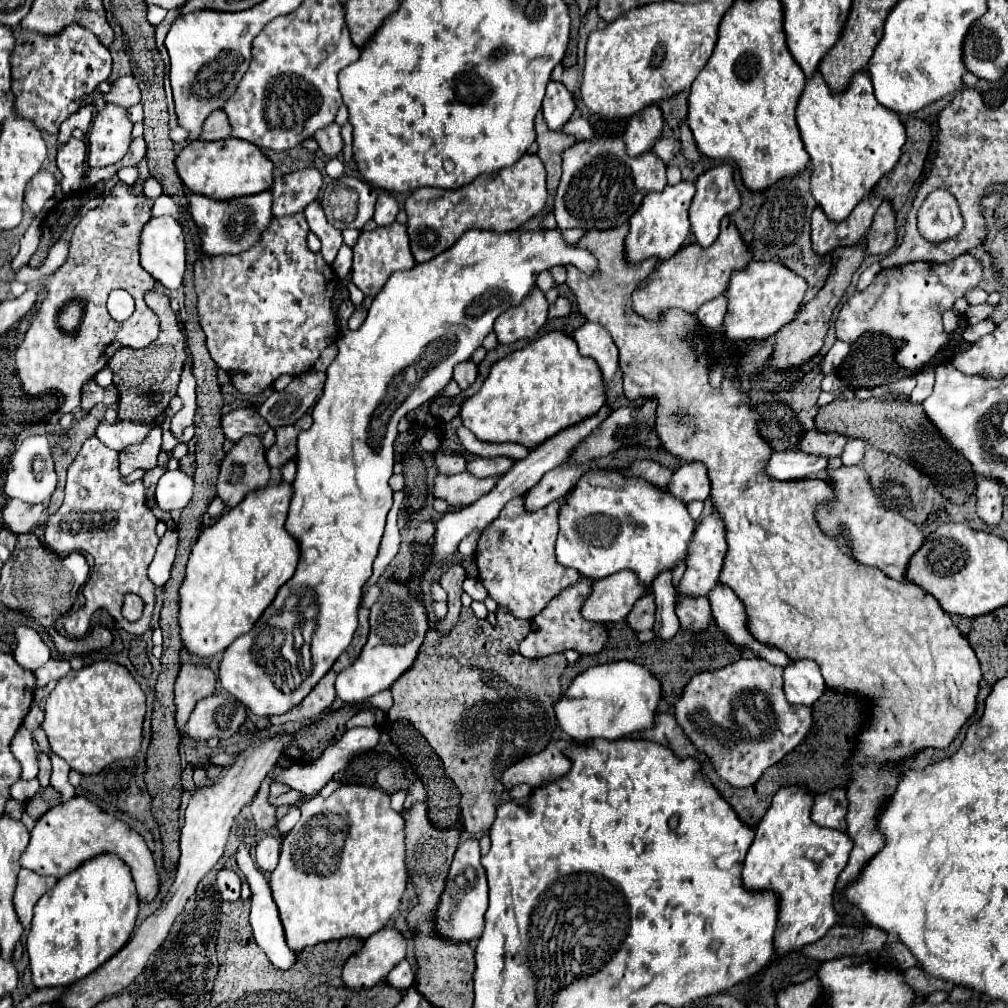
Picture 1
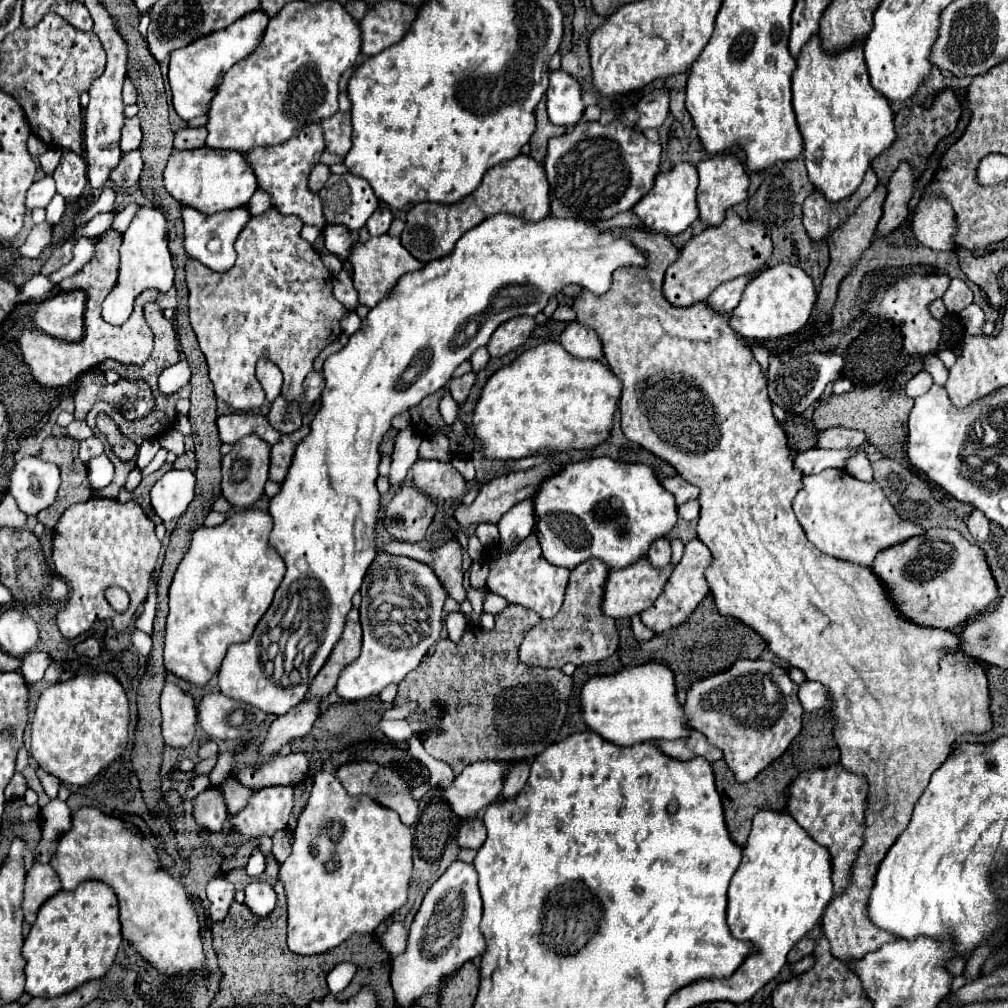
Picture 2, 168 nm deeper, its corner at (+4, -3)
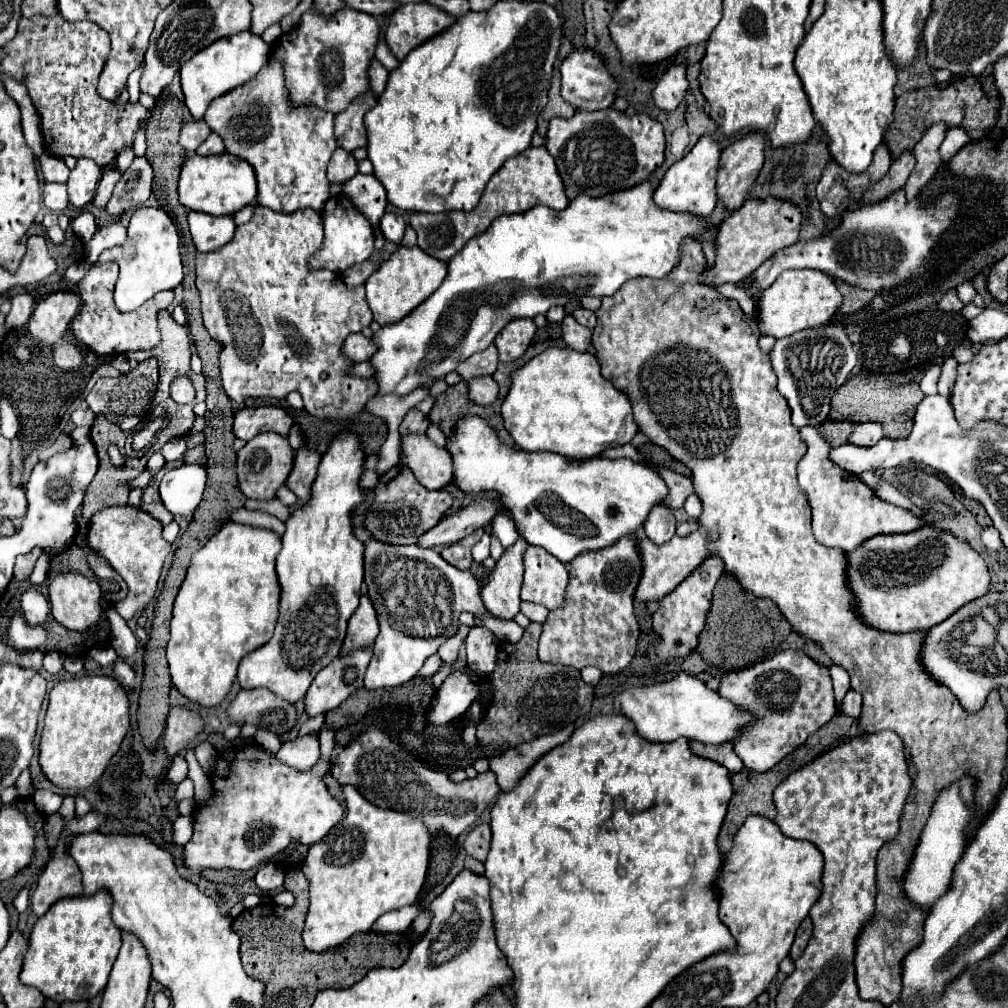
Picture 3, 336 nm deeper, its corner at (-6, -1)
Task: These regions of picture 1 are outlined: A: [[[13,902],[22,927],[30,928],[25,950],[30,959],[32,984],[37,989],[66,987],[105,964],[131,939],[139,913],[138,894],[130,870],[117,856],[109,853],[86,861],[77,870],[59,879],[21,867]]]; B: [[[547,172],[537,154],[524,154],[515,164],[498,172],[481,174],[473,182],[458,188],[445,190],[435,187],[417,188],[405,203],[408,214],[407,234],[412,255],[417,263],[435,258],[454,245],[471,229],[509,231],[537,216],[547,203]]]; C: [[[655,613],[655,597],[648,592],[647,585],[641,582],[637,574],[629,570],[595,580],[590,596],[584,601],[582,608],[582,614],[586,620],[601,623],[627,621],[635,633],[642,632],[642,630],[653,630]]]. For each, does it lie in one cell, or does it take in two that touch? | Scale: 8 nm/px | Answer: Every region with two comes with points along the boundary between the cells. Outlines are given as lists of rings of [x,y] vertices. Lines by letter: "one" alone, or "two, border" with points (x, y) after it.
A: two, border (57, 879), (34, 905), (30, 927)
B: one
C: two, border (648, 593), (644, 594), (634, 604), (624, 618), (625, 620)

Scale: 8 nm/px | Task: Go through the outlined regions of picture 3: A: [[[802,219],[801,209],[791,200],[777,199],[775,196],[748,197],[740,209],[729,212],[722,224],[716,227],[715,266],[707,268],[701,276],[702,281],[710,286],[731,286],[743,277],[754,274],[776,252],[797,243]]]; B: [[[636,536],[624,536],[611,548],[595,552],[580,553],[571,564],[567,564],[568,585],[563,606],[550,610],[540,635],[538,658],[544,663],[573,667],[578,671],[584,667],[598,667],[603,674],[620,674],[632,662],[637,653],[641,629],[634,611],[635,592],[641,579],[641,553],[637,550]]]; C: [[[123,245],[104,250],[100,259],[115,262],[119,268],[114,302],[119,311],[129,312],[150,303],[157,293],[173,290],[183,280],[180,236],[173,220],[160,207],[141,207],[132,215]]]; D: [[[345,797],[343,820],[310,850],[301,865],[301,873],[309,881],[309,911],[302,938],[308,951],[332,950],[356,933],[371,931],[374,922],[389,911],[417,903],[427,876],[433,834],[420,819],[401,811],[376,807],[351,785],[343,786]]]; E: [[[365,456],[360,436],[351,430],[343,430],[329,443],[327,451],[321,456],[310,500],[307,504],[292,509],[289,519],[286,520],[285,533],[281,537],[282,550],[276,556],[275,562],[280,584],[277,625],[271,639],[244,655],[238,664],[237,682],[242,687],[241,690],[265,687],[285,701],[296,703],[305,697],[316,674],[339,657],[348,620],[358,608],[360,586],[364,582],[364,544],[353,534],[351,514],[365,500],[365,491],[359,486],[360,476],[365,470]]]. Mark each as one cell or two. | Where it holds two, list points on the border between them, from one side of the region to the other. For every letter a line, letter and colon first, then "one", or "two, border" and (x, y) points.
A: one
B: one
C: one
D: one
E: one

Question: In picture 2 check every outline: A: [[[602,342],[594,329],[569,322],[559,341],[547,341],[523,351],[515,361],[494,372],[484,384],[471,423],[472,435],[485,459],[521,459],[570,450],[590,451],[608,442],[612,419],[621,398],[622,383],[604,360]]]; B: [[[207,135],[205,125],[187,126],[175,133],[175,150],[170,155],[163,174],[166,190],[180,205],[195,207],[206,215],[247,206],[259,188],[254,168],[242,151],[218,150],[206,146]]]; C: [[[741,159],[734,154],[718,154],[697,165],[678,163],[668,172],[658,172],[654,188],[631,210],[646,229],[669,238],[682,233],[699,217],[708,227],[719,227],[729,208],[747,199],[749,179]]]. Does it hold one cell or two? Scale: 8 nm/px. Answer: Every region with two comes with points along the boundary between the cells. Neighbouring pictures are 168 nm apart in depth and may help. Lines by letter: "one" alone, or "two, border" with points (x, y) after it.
A: two, border (557, 341), (577, 358), (601, 361)
B: two, border (205, 146), (190, 149), (175, 150)
C: two, border (695, 166), (698, 176), (695, 200), (699, 216)

